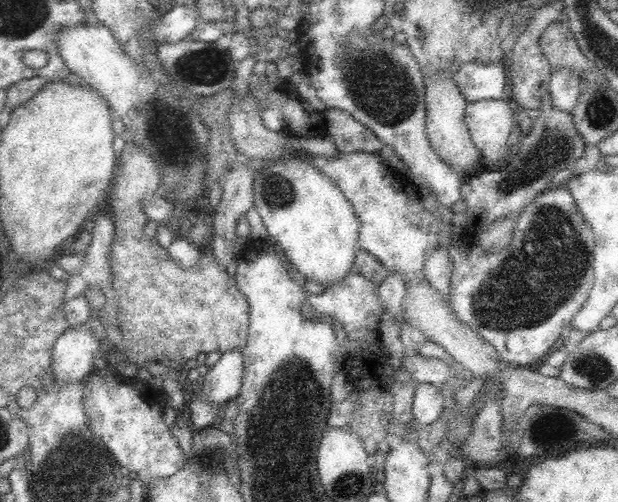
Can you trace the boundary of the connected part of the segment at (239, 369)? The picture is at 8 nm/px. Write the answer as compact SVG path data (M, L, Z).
M238 348L227 350L205 374L202 389L197 391L197 400L212 402L222 409L223 402L238 396L243 372L242 351Z

